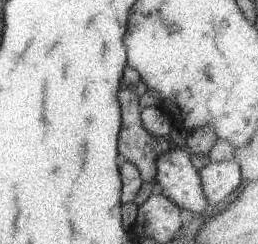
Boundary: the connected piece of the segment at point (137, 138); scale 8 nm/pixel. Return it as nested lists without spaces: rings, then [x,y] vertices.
[[[128,87],[118,92],[118,102],[121,108],[121,127],[118,133],[117,151],[119,162],[131,162],[137,169],[142,182],[154,183],[156,157],[172,147],[172,142],[167,137],[155,137],[142,126],[138,105],[139,96],[135,91],[128,90]]]

